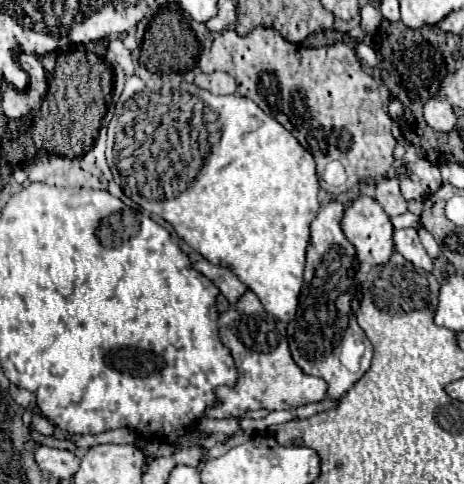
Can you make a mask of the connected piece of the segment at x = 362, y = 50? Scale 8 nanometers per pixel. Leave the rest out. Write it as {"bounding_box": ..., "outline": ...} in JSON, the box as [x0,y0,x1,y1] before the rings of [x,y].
{"bounding_box":[356,42,378,66],"outline":[[[360,42],[358,48],[356,48],[356,52],[358,52],[358,58],[364,60],[368,66],[376,66],[376,64],[378,64],[378,62],[376,62],[376,52],[374,52],[374,48],[372,48],[370,44]]]}

